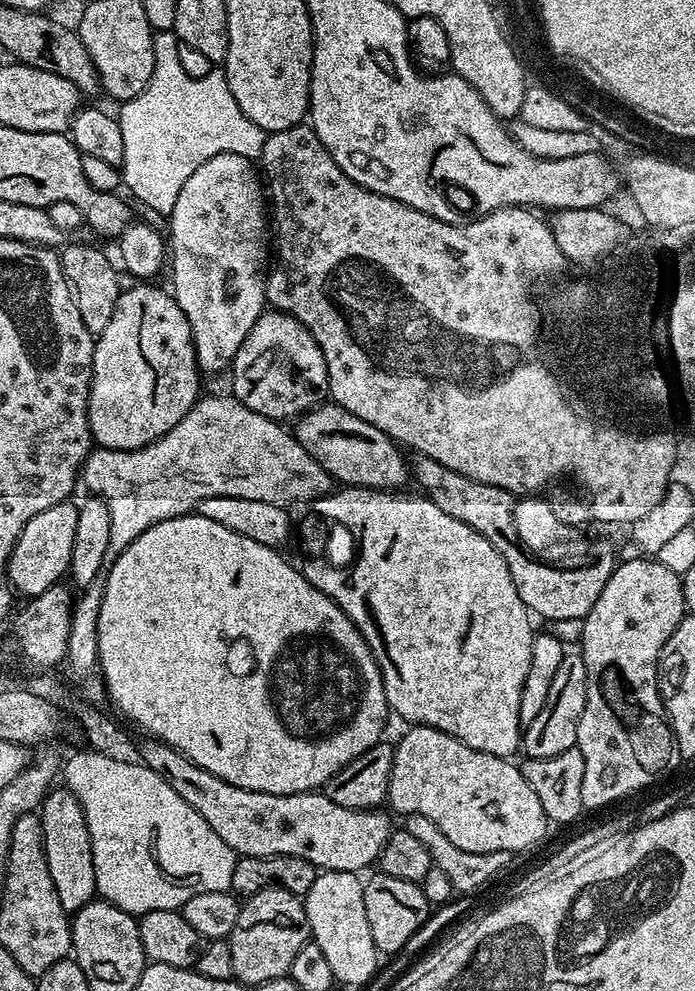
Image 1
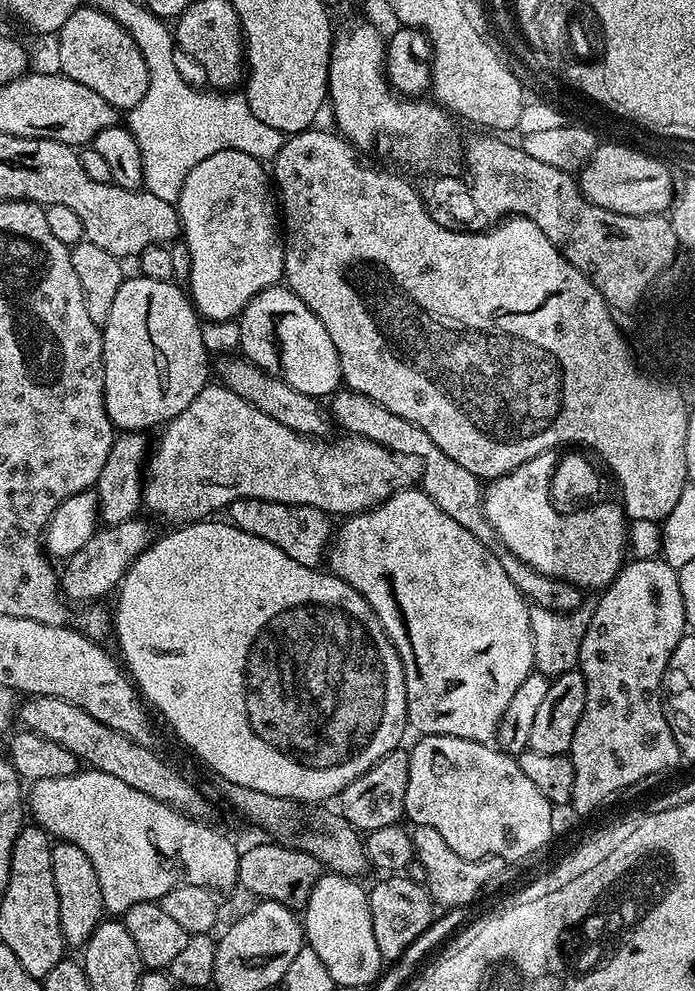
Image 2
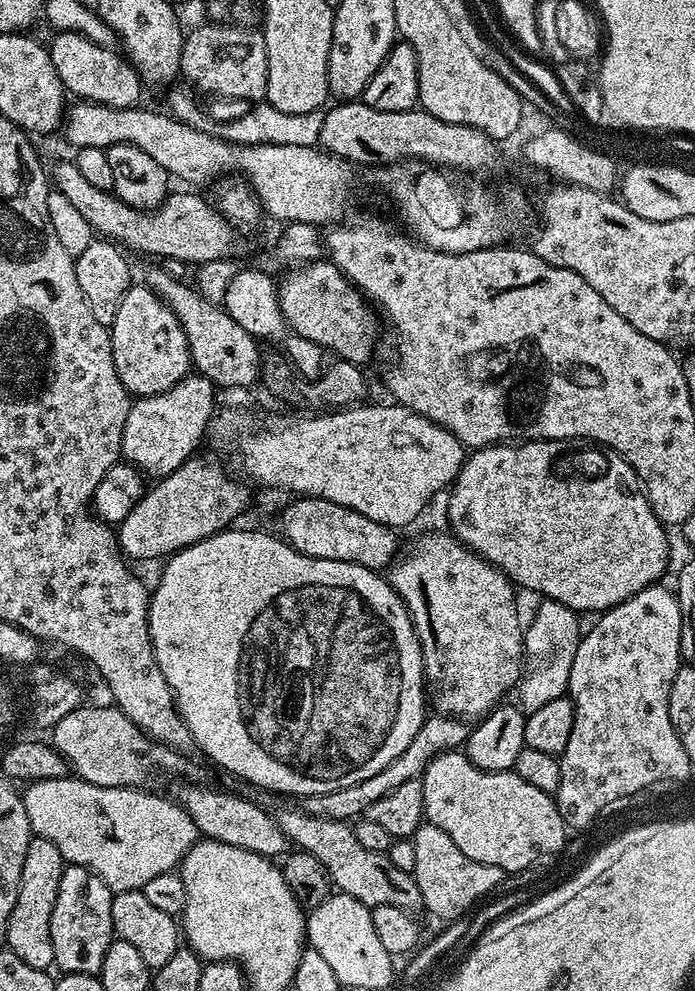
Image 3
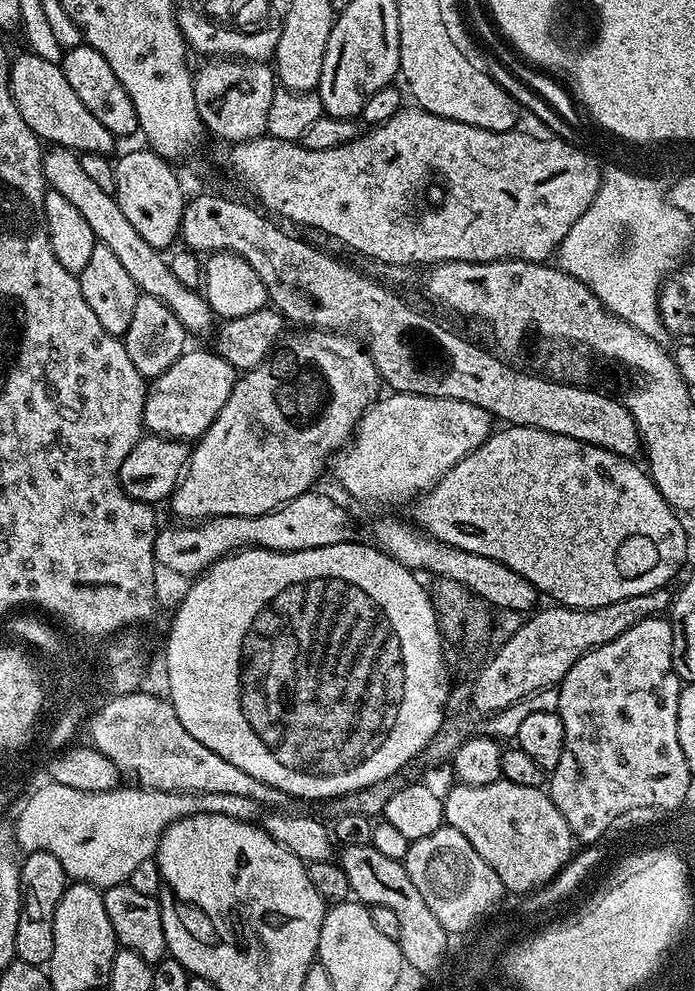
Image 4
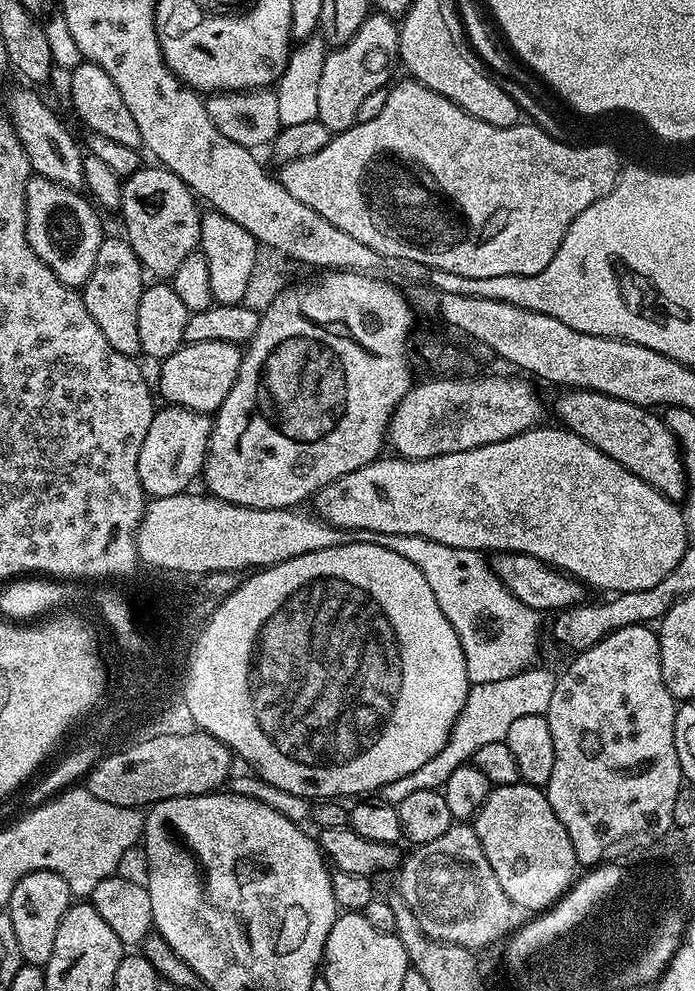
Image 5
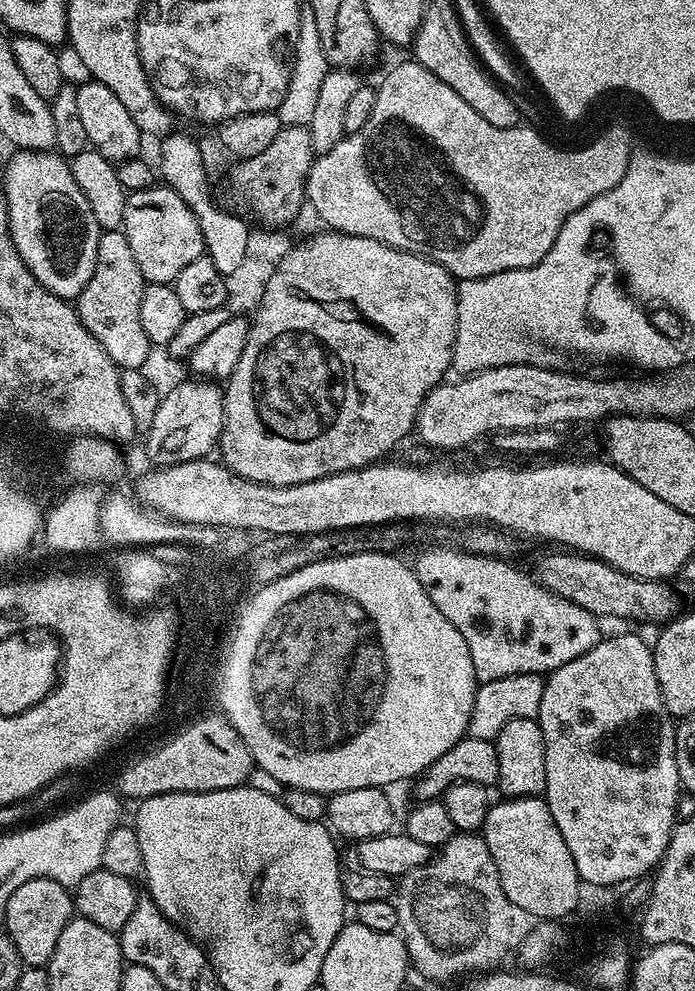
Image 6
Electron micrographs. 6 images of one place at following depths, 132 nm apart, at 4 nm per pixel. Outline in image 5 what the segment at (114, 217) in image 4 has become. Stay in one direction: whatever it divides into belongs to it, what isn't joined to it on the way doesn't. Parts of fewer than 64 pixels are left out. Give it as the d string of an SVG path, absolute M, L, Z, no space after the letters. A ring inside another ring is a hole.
M24 88L9 94L6 107L8 117L12 120L14 130L18 134L18 142L22 142L22 146L26 150L26 158L30 162L33 173L52 182L58 182L67 188L83 189L84 156L82 148L80 152L71 130L48 109L47 102L36 93L39 91Z

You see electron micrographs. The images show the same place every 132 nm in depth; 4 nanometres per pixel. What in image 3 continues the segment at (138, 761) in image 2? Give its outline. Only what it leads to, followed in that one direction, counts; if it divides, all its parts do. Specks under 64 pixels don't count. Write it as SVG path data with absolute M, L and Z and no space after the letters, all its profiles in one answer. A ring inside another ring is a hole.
M188 784L181 790L178 804L186 810L186 814L190 814L201 837L226 842L230 846L238 846L242 850L250 850L269 858L276 858L276 855L279 857L289 851L290 841L284 837L279 819L244 796L235 796L232 792L215 792L212 788Z

